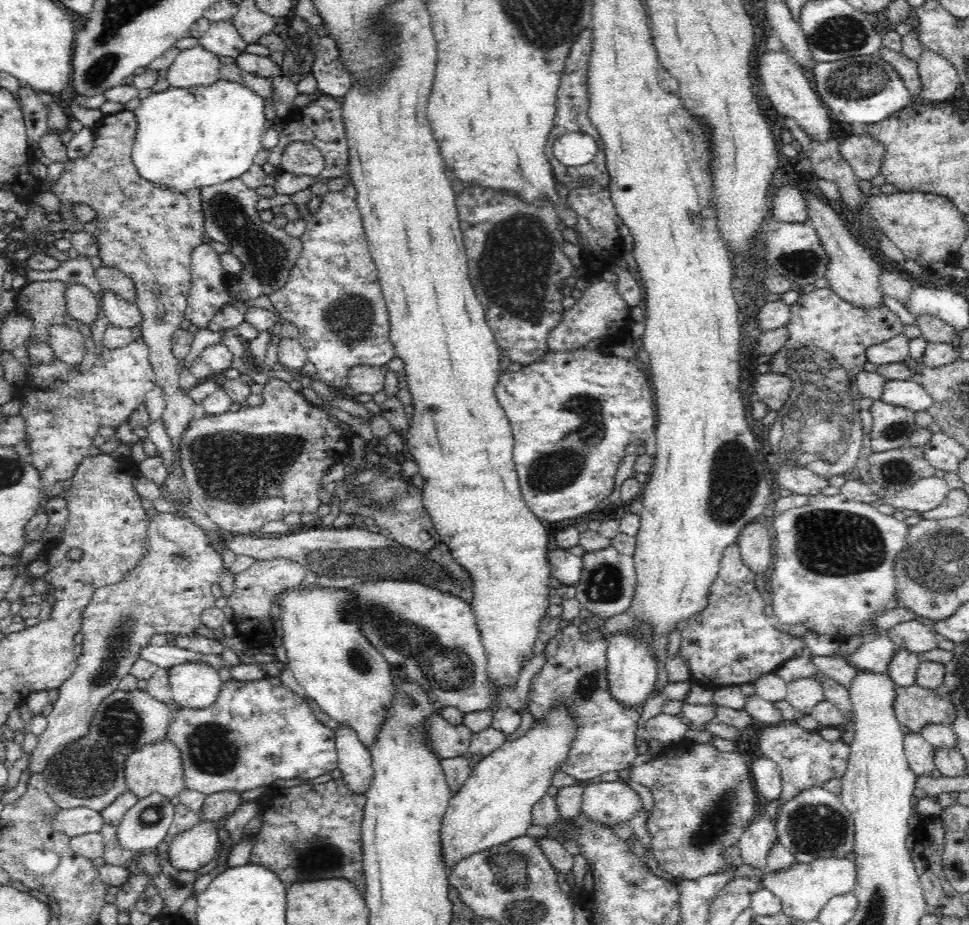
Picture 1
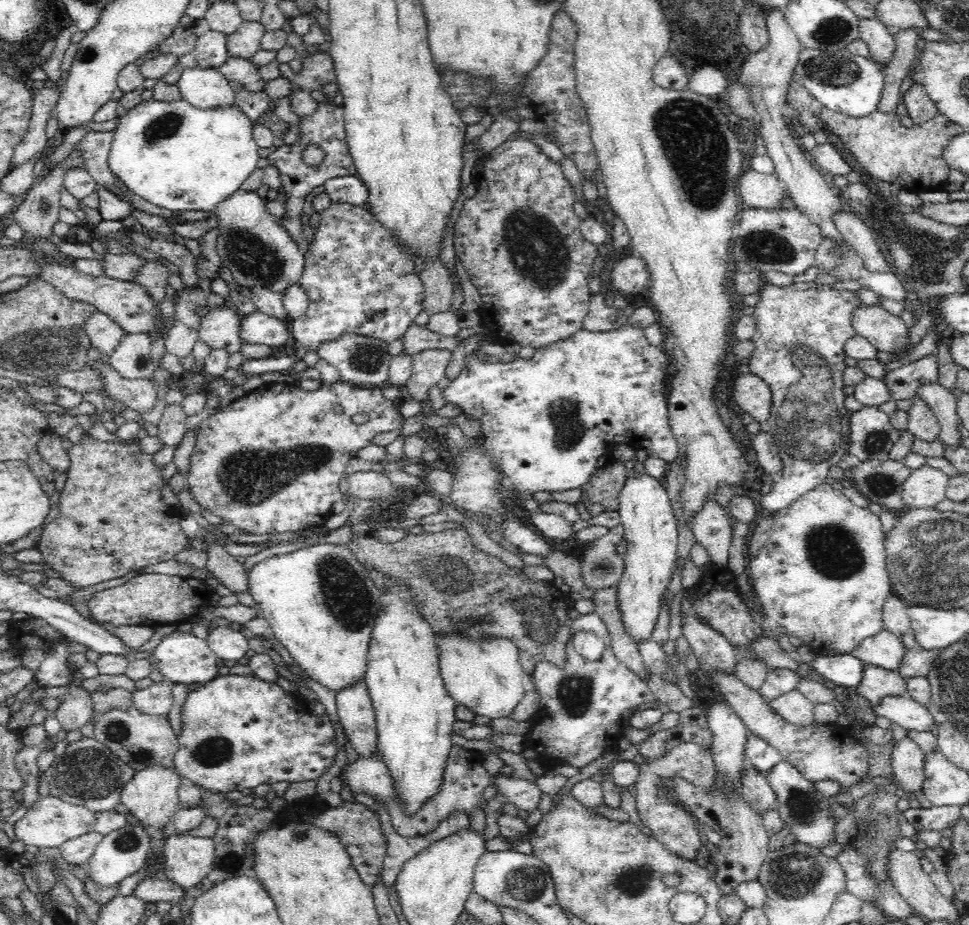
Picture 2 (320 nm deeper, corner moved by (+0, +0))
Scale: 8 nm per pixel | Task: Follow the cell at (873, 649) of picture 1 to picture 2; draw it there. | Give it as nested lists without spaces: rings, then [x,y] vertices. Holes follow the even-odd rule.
[[[816,654],[810,664],[820,676],[840,686],[858,686],[864,672],[864,662],[852,654]]]

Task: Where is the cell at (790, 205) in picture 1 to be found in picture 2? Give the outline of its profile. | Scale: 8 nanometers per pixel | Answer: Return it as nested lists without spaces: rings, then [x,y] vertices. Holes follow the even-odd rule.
[[[748,168],[742,173],[738,190],[744,208],[772,210],[784,202],[781,183],[774,172],[762,174]]]

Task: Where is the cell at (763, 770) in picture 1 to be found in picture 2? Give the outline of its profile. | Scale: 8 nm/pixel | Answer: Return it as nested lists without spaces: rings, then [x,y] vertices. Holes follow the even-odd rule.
[[[749,733],[745,744],[745,756],[755,771],[764,776],[770,774],[775,766],[783,761],[783,756],[776,748],[768,744],[768,741],[762,740],[760,736],[752,733]]]

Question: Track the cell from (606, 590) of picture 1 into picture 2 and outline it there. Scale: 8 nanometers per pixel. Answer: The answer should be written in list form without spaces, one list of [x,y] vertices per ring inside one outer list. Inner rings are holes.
[[[623,524],[610,528],[608,534],[592,541],[582,556],[582,576],[585,585],[593,591],[618,585],[625,570],[623,554],[617,550],[625,538]]]

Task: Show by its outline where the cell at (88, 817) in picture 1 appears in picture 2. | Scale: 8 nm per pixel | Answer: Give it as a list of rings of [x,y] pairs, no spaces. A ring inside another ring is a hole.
[[[39,795],[22,818],[13,825],[16,838],[28,846],[59,848],[64,842],[95,830],[96,815],[85,806],[60,800],[56,796]]]

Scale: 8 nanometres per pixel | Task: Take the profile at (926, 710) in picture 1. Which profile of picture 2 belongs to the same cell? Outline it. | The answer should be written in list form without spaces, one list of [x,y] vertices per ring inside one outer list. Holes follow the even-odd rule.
[[[864,663],[864,672],[857,690],[858,694],[870,701],[872,708],[887,696],[907,694],[906,681],[896,671],[868,663]]]

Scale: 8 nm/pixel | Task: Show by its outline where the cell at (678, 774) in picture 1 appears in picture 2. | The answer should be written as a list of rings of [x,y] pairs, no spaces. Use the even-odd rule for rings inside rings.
[[[682,741],[671,748],[668,756],[647,757],[639,765],[639,775],[633,784],[636,788],[636,809],[640,812],[640,820],[650,828],[651,836],[662,843],[667,851],[682,858],[696,858],[696,850],[702,846],[702,842],[692,818],[684,810],[666,802],[666,790],[662,788],[662,782],[668,784],[672,776],[682,776],[679,780],[710,792],[717,774],[712,752],[688,741]]]

